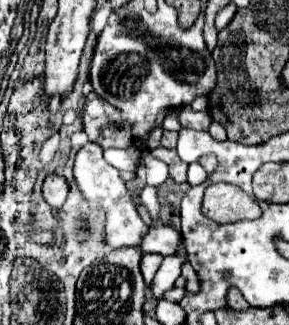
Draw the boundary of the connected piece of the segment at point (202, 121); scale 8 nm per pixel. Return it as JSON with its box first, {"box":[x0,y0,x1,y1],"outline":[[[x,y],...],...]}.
{"box":[178,106,212,131],"outline":[[[190,106],[178,108],[178,120],[182,128],[194,128],[197,131],[208,131],[208,126],[212,121],[209,112],[196,112]]]}

